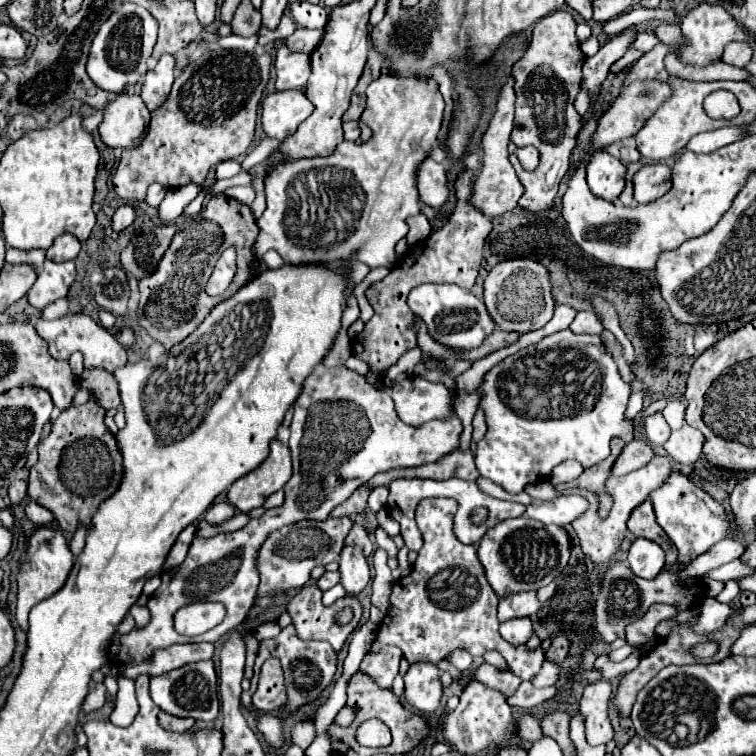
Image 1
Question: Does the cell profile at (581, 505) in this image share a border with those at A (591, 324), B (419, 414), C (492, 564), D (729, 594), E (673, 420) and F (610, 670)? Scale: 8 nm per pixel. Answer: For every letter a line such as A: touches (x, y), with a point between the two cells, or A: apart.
A: apart
B: apart
C: touches (543, 522)
D: apart
E: apart
F: apart

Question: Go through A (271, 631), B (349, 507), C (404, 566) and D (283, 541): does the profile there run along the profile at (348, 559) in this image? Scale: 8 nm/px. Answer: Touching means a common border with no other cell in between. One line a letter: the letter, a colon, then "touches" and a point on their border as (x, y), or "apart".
A: apart
B: apart
C: apart
D: touches (340, 552)

